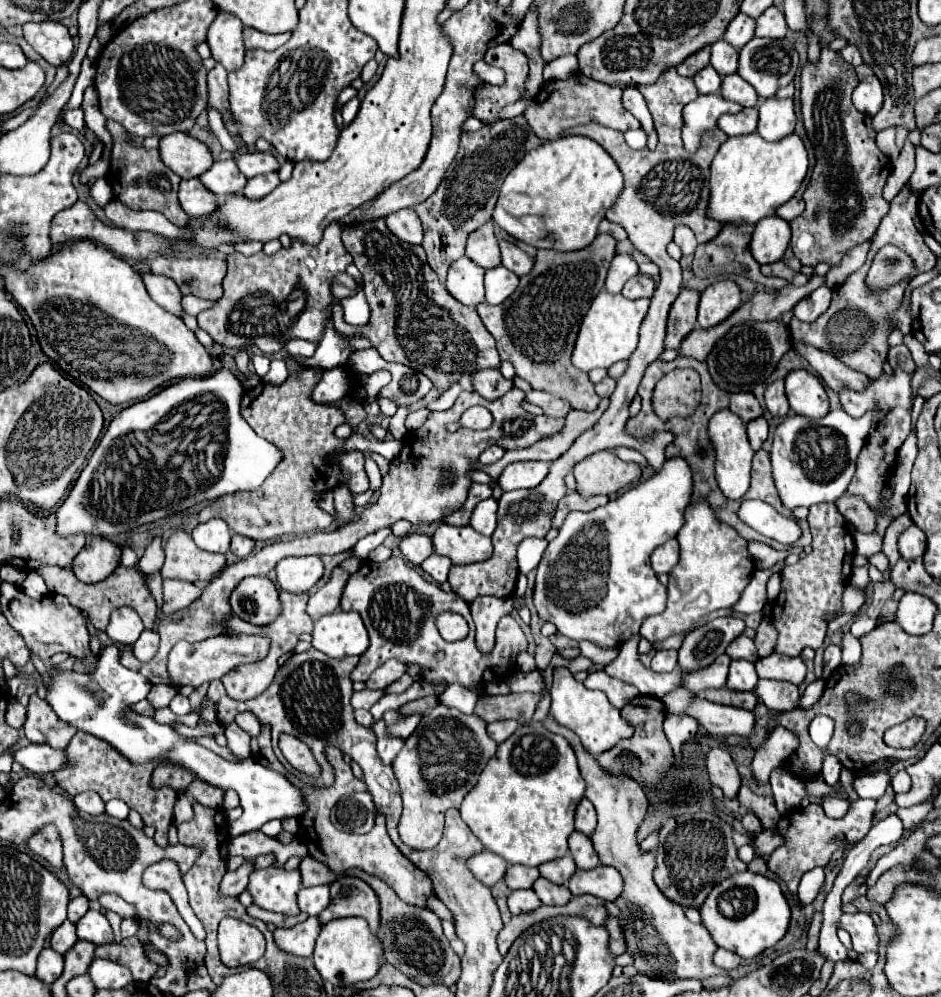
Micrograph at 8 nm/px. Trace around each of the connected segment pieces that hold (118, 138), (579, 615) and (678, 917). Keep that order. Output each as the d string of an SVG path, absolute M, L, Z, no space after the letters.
M107 122L107 130L113 134L113 152L105 180L113 188L113 198L131 210L157 210L165 214L175 226L185 226L189 216L185 214L177 200L177 188L181 178L161 162L157 150L131 146L127 142L127 132L117 122Z
M683 458L665 460L659 474L653 474L647 482L639 482L609 504L591 512L571 512L559 536L549 542L539 568L533 592L533 604L539 618L557 626L561 634L577 642L593 642L599 648L619 648L633 634L639 632L645 618L661 614L667 602L667 588L657 580L651 568L651 552L675 538L683 526L683 512L691 498L691 468Z
M551 716L545 720L545 728L549 732L565 736L579 760L581 776L587 784L585 796L593 802L599 824L591 834L595 852L599 854L599 862L613 866L623 876L623 894L615 900L619 906L619 922L627 942L627 952L633 956L633 966L639 974L647 974L649 978L697 978L705 980L717 976L717 968L711 962L715 952L715 942L709 932L701 924L693 924L677 902L667 900L659 886L655 886L653 870L655 870L655 850L645 852L637 842L637 832L647 816L649 798L645 790L629 778L617 778L607 774L597 760L585 752L577 734L555 724Z

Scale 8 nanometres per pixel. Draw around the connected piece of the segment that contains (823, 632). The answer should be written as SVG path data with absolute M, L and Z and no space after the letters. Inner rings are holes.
M831 502L809 508L807 522L813 534L813 552L803 562L787 564L781 572L781 594L773 604L773 620L779 630L775 652L799 656L805 646L817 650L827 636L827 614L841 610L841 596L851 574L855 542L845 526L845 518Z

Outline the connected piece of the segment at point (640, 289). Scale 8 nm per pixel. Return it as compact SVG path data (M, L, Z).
M637 274L635 278L631 278L625 288L623 288L623 296L629 300L637 300L637 298L651 298L651 294L655 292L655 282L651 276L645 274Z

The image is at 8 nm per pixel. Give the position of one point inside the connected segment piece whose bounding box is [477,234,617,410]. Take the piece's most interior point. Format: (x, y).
(535, 329)

